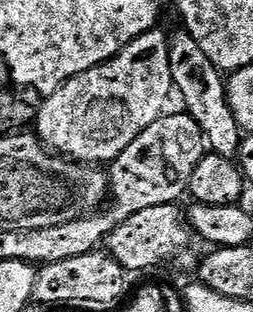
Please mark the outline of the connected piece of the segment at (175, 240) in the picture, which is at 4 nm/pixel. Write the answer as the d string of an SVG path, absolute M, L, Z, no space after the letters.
M175 204L156 205L152 209L140 209L140 213L132 213L122 223L116 225L104 240L104 247L108 254L125 268L127 272L146 271L157 263L162 263L166 258L183 250L186 243L192 238L192 231L187 224L183 212L178 212Z

